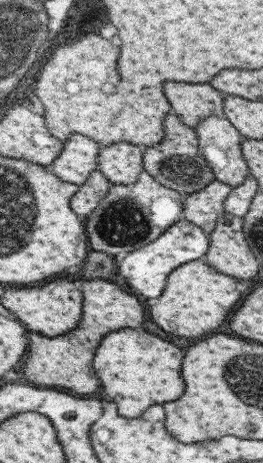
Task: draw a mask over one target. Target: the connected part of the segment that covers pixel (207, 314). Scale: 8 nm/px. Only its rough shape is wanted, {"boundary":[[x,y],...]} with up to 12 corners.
{"boundary":[[204,259],[174,269],[148,313],[186,339],[216,333],[243,298]]}

